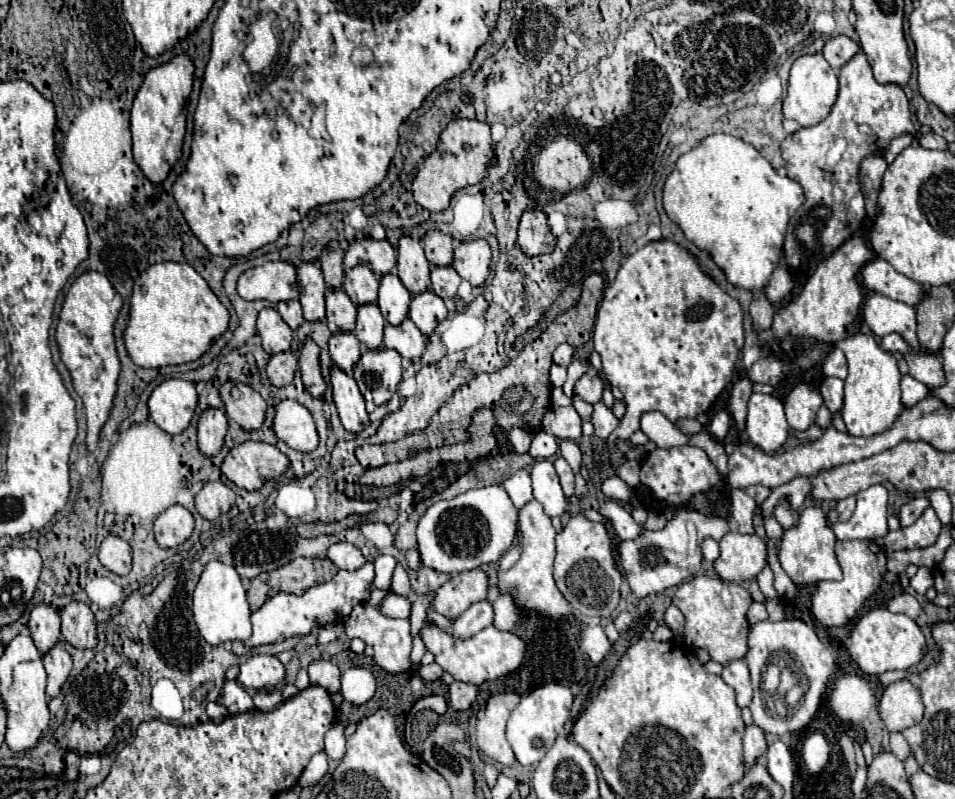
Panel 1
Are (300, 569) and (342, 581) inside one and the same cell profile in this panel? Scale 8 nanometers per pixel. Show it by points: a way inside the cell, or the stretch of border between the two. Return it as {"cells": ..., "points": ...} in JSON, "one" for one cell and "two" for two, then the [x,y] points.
{"cells":"two","points":[[265,598],[272,597],[274,593],[280,591],[302,594],[311,586],[332,580],[338,569]]}

